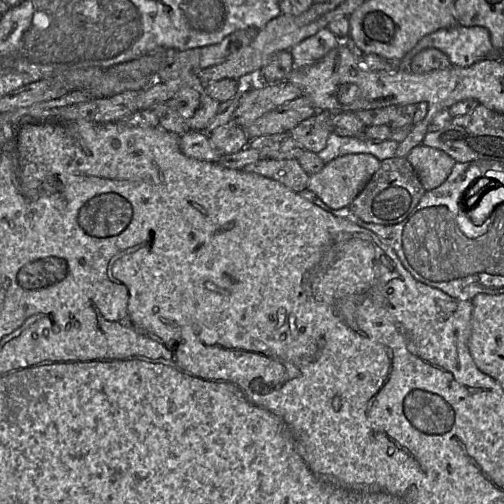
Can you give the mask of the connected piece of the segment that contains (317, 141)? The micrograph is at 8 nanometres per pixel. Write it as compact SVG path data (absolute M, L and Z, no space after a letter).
M330 110L317 111L315 115L303 120L288 133L305 150L319 153L327 146L328 137L333 132L334 115Z

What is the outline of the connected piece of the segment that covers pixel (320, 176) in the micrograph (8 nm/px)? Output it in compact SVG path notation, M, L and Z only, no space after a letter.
M369 153L347 154L310 175L308 189L333 209L348 207L362 192L381 162Z

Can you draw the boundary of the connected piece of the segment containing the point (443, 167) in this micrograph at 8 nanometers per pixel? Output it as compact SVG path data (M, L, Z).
M424 144L414 147L406 158L426 191L444 183L456 164L456 161L444 151Z

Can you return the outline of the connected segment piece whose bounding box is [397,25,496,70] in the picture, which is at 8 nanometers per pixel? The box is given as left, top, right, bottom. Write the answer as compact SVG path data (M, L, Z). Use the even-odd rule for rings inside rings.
M455 25L439 29L423 37L397 63L397 67L401 70L410 70L415 55L427 48L439 49L448 56L452 65L459 67L468 67L482 59L486 59L489 52L496 50L486 28Z

